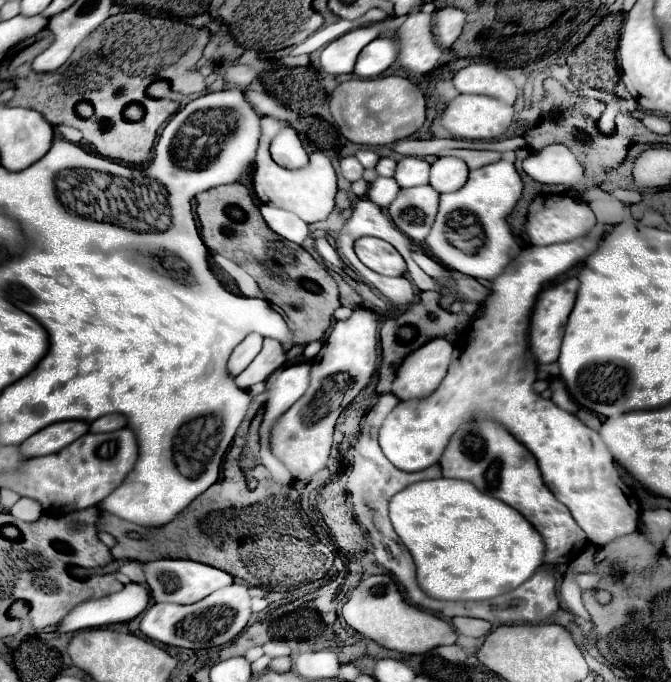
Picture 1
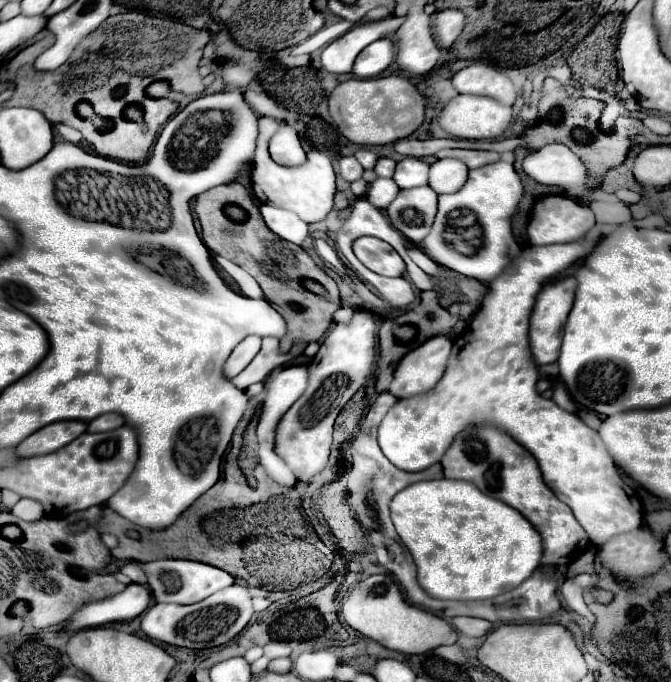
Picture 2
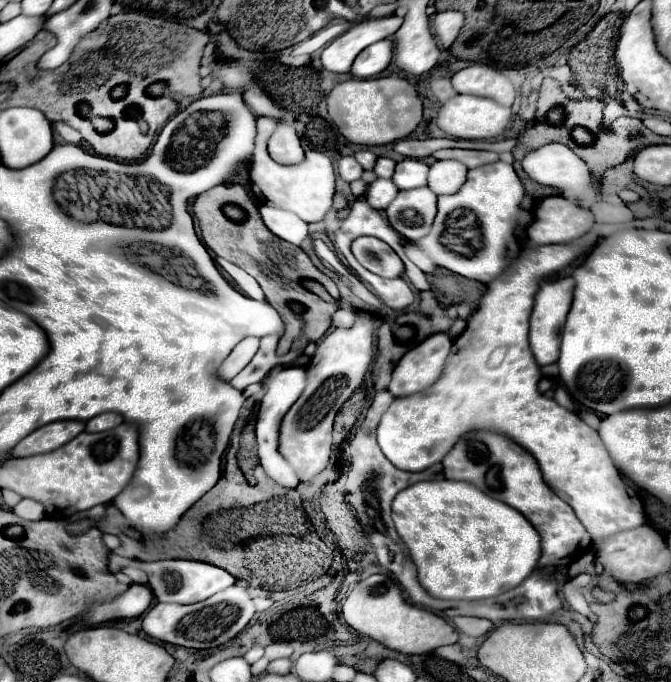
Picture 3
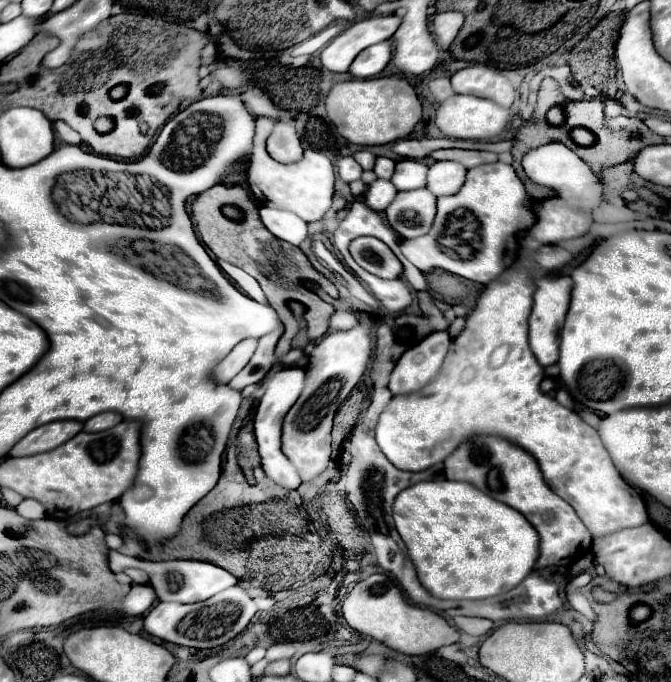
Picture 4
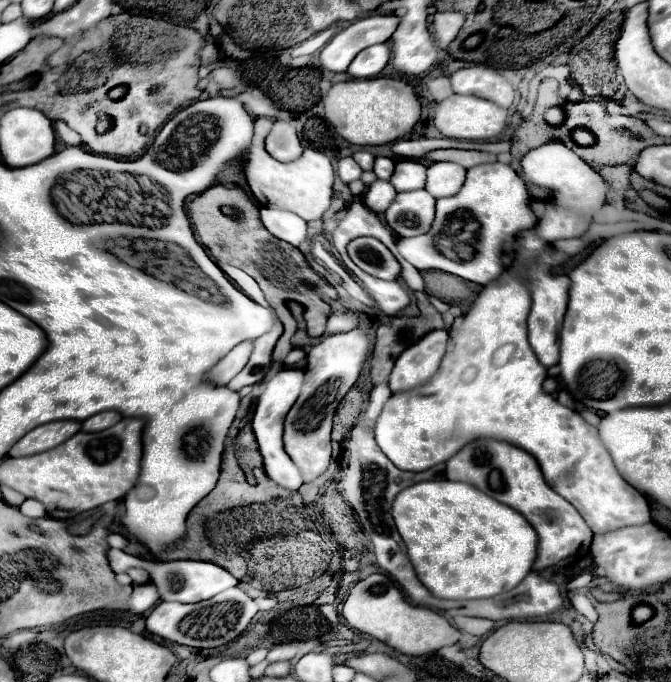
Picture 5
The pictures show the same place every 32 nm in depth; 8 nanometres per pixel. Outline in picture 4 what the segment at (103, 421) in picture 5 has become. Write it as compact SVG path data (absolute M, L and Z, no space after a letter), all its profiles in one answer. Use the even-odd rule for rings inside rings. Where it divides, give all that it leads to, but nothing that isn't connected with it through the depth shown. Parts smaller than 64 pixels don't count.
M104 412L104 414L92 416L88 422L84 422L84 432L102 432L102 430L108 430L108 428L120 424L120 420L122 420L120 414Z

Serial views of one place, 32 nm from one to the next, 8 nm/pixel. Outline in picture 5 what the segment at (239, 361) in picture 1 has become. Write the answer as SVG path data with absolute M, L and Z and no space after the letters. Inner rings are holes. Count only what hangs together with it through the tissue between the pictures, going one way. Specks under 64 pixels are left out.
M252 340L238 344L206 374L206 380L212 384L220 384L220 386L228 384L244 368L250 354L252 354Z

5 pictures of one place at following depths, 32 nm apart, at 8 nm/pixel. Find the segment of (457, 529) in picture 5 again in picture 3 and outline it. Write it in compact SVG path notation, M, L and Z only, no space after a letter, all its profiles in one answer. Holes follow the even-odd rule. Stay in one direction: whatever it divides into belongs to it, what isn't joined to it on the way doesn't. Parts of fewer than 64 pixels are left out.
M454 480L416 482L396 494L392 502L396 532L418 566L418 582L440 600L486 600L516 588L526 580L540 560L540 534L512 506L480 492L474 484Z

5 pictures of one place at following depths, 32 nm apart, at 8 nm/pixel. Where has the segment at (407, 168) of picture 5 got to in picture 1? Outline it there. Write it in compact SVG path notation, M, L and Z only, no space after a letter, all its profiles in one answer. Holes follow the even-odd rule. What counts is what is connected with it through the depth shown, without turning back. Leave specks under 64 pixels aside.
M402 158L396 168L396 182L402 188L412 188L420 184L428 184L428 174L430 174L430 164L422 158Z

